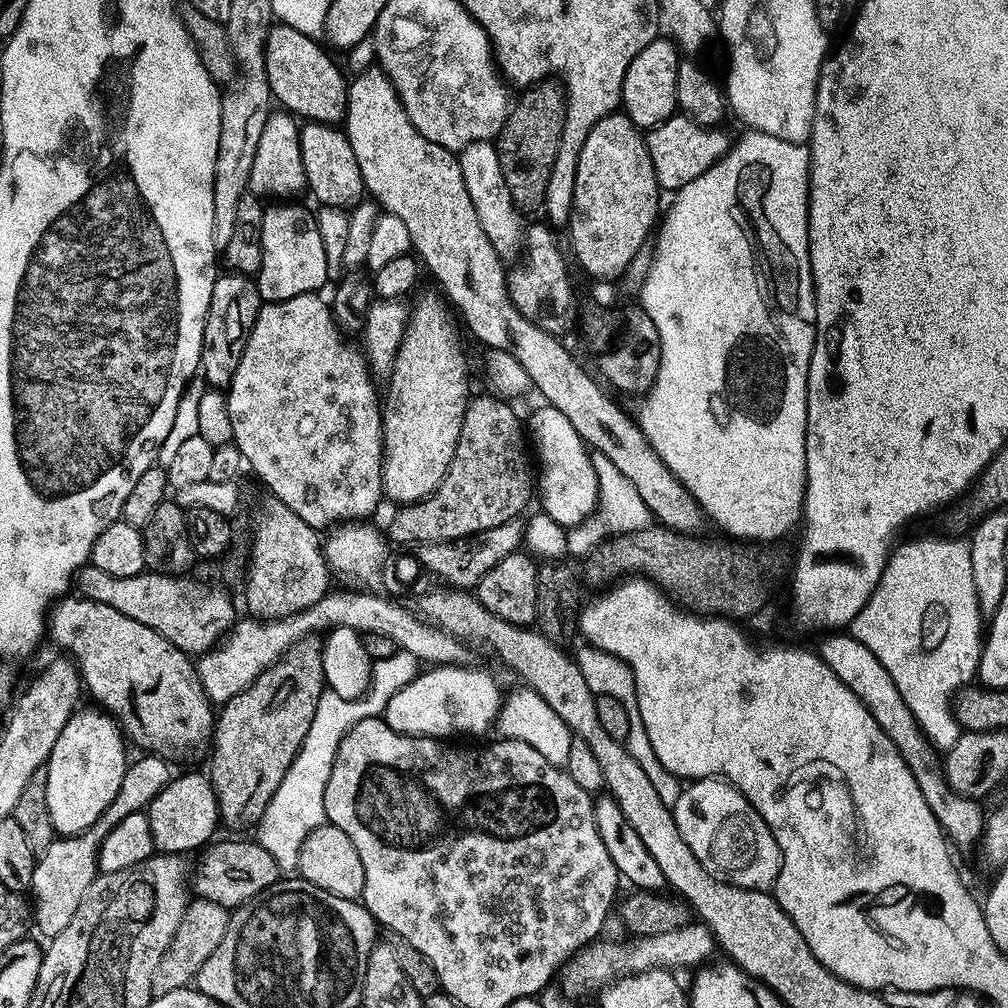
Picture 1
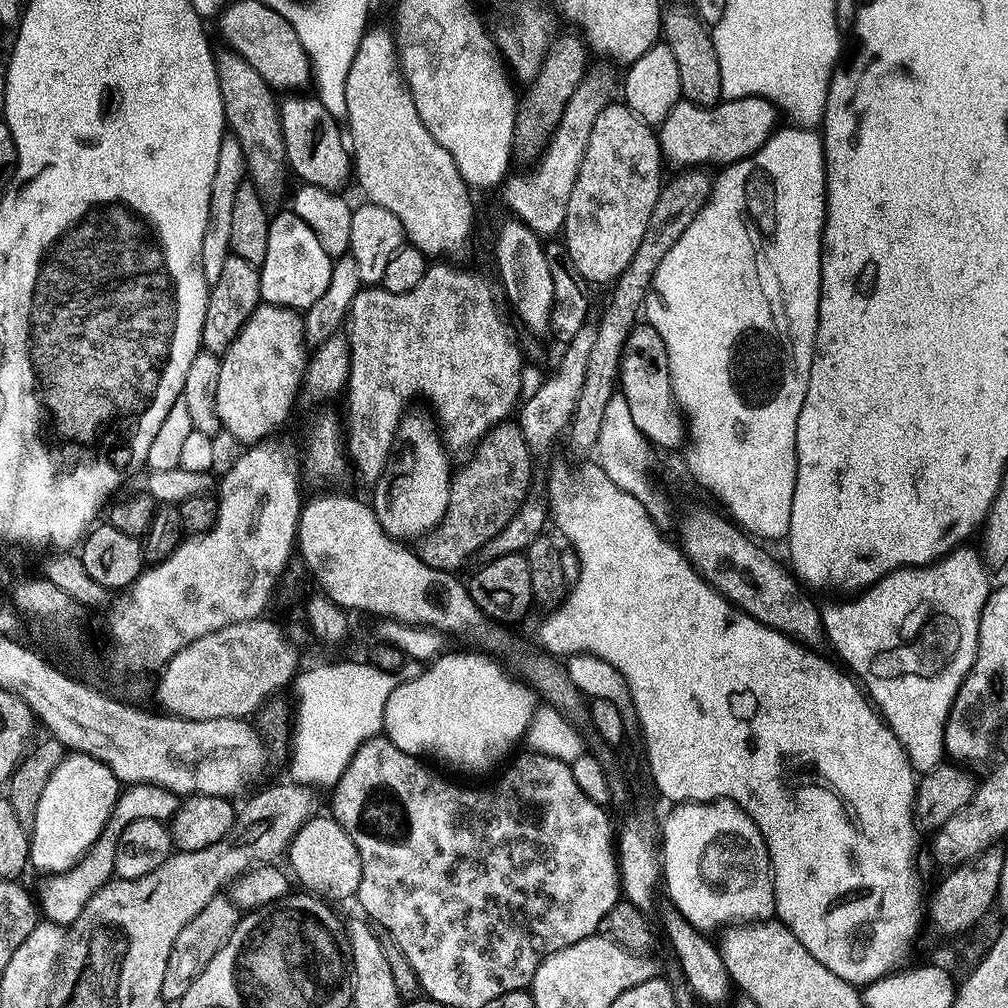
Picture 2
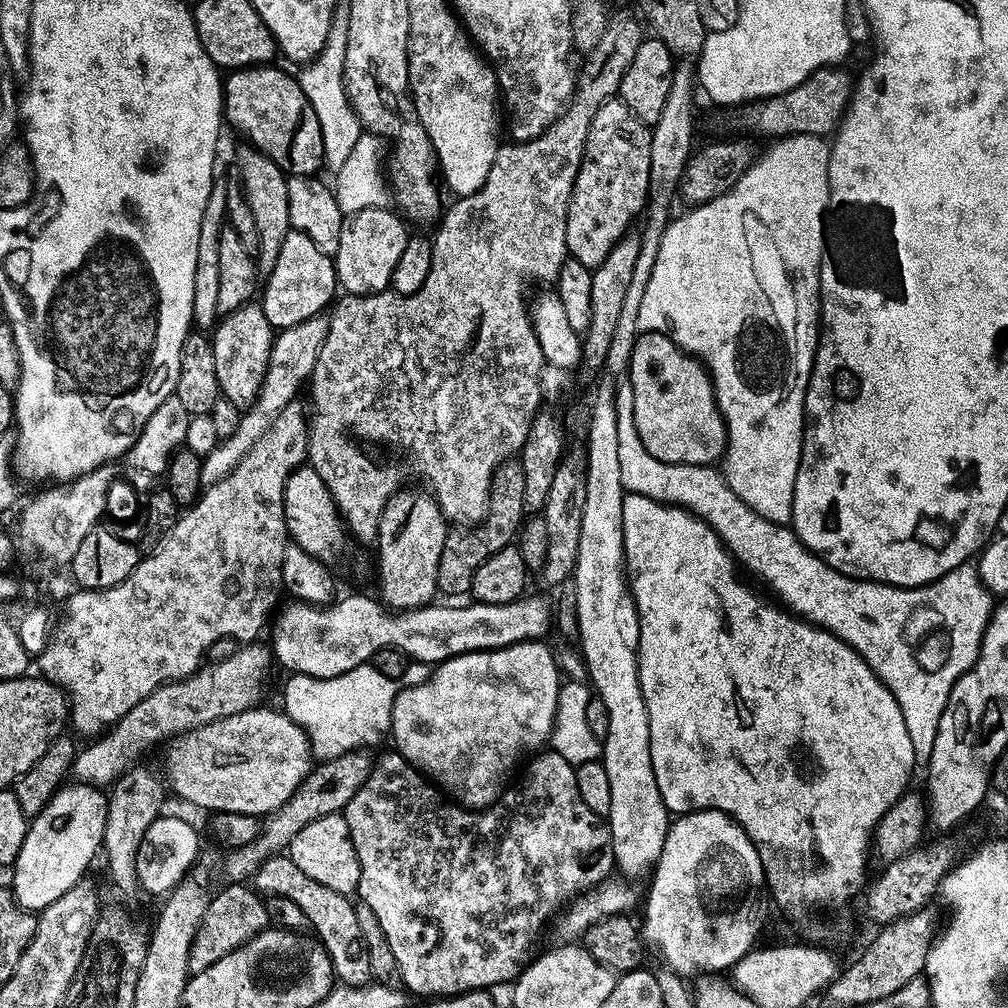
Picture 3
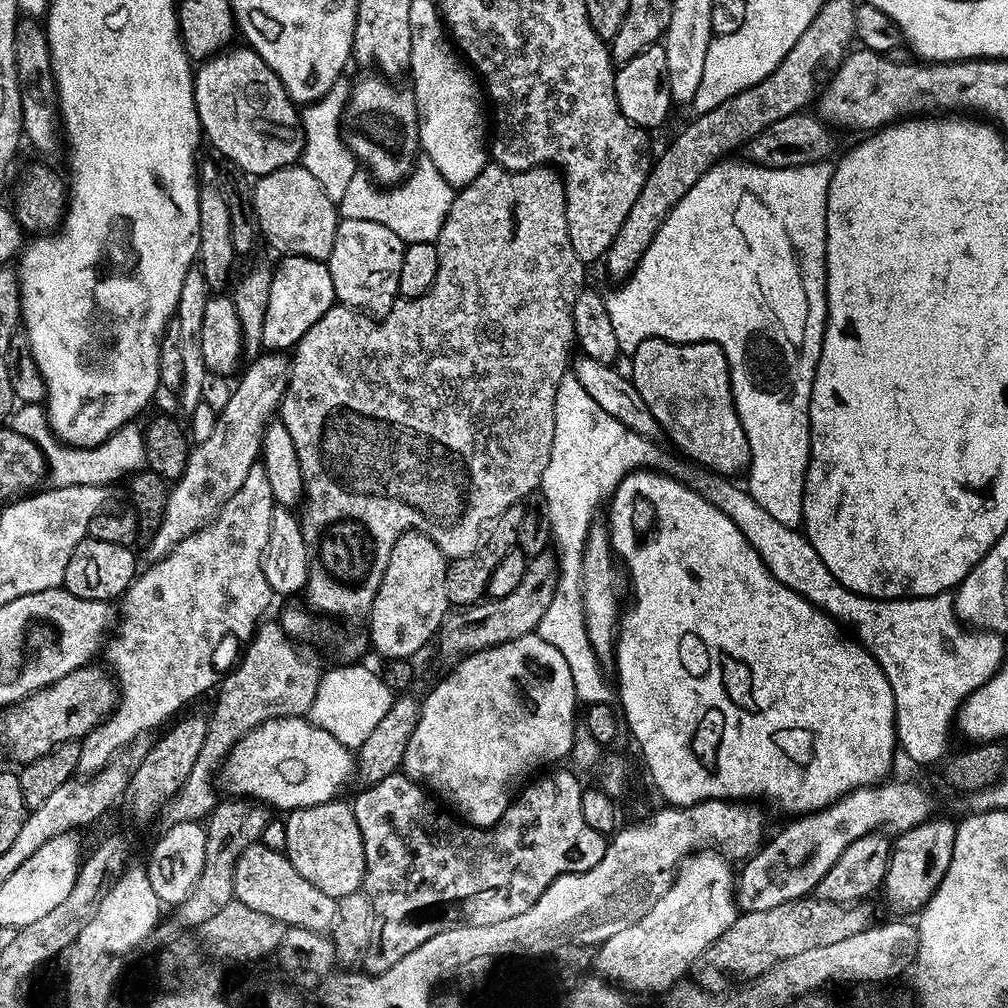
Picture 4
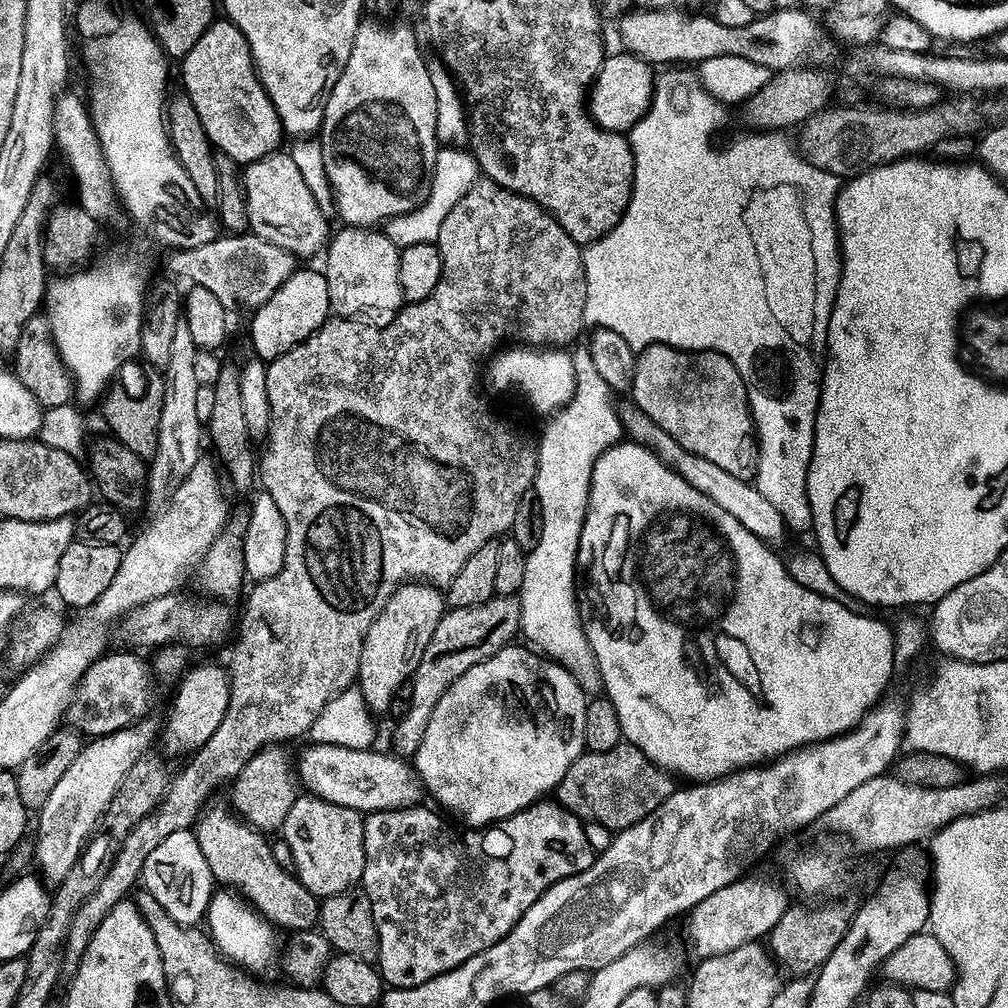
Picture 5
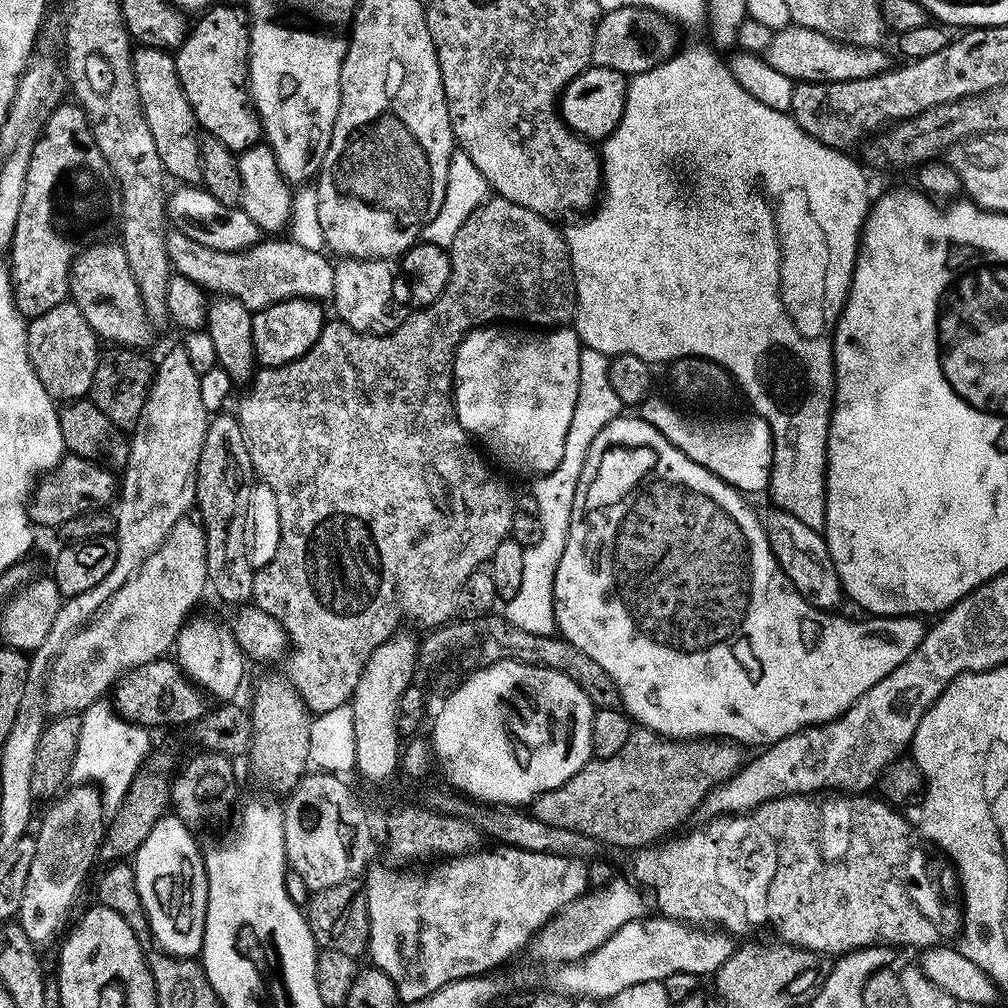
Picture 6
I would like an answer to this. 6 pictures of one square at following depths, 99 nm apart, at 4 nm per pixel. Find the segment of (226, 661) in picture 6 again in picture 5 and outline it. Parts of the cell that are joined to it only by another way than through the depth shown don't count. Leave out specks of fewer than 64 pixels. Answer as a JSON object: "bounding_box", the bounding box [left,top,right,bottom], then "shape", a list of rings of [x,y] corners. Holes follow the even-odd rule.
{"bounding_box":[160,664,231,756],"shape":[[[202,664],[191,670],[187,669],[179,681],[180,688],[174,698],[166,724],[162,726],[160,740],[165,750],[172,756],[180,755],[186,748],[192,754],[210,740],[229,705],[229,682],[231,677],[216,664]]]}

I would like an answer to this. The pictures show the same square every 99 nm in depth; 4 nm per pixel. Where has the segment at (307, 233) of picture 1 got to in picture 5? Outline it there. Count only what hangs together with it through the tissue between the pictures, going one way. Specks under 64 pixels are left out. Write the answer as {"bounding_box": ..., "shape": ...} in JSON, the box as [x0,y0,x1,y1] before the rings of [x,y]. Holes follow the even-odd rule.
{"bounding_box":[252,267,330,362],"shape":[[[301,267],[292,273],[273,296],[255,309],[256,321],[252,324],[252,348],[265,362],[277,360],[306,338],[310,338],[330,316],[330,294],[326,290],[323,271]]]}

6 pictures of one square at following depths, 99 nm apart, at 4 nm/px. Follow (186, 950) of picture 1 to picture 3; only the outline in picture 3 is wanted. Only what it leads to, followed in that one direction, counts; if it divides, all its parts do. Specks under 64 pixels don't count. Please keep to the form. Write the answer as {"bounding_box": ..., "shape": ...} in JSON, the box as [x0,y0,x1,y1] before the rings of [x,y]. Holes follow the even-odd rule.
{"bounding_box":[188,882,269,974],"shape":[[[228,882],[223,886],[225,888],[217,896],[215,893],[209,899],[206,914],[194,934],[188,959],[189,973],[195,974],[206,970],[206,966],[214,966],[214,962],[226,958],[226,954],[238,950],[247,940],[269,927],[268,905],[247,883]]]}

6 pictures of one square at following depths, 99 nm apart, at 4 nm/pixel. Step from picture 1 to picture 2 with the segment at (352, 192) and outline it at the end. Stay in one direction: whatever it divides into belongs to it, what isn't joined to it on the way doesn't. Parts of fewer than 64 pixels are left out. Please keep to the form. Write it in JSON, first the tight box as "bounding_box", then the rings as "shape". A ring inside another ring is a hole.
{"bounding_box":[278,94,354,192],"shape":[[[288,94],[285,96],[288,97],[284,101],[281,99],[278,107],[281,134],[285,142],[285,158],[291,175],[296,175],[297,181],[313,184],[314,186],[322,186],[331,192],[343,189],[343,184],[350,180],[350,177],[353,175],[354,161],[350,155],[350,148],[346,143],[346,136],[342,131],[341,125],[332,117],[330,110],[326,110],[326,106],[322,106],[322,102],[317,100],[315,95]]]}

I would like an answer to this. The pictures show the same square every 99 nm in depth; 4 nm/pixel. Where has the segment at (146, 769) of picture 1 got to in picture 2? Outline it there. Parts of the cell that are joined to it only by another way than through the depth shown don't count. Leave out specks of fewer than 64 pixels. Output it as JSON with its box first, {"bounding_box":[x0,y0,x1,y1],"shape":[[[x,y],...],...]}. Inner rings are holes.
{"bounding_box":[38,784,179,928],"shape":[[[133,784],[125,787],[116,800],[115,806],[112,807],[111,817],[106,820],[102,834],[92,843],[82,859],[77,860],[76,865],[70,870],[53,873],[43,879],[45,881],[40,886],[40,896],[38,892],[38,906],[43,917],[65,928],[73,924],[85,908],[86,902],[102,885],[113,879],[116,871],[114,857],[117,854],[118,841],[126,826],[130,826],[130,822],[142,820],[169,821],[173,819],[179,803],[178,796],[157,784]]]}

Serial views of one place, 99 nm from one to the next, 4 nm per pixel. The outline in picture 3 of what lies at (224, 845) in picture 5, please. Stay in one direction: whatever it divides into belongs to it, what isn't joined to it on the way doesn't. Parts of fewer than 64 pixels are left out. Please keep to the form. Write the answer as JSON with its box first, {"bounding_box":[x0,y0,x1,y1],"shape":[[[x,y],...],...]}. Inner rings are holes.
{"bounding_box":[254,854,372,988],"shape":[[[287,854],[272,856],[259,868],[254,877],[254,888],[265,897],[285,896],[302,910],[302,914],[306,914],[311,931],[317,932],[319,943],[324,945],[332,959],[332,970],[340,984],[362,988],[372,980],[368,953],[364,951],[358,930],[356,904],[349,897],[330,890],[330,886],[322,886],[322,882],[314,882],[314,878],[306,878]]]}

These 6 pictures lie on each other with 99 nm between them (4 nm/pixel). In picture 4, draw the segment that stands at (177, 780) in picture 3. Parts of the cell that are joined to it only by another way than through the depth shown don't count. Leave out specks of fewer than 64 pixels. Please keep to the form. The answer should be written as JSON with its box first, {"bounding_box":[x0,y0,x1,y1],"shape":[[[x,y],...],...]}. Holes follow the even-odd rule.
{"bounding_box":[218,716,354,809],"shape":[[[283,716],[277,720],[267,720],[252,728],[225,756],[222,767],[218,772],[218,780],[229,797],[247,798],[253,802],[259,802],[269,809],[305,808],[306,806],[318,806],[327,800],[337,799],[340,783],[344,775],[354,768],[354,756],[345,744],[338,742],[326,730],[312,723],[311,719],[304,716]]]}

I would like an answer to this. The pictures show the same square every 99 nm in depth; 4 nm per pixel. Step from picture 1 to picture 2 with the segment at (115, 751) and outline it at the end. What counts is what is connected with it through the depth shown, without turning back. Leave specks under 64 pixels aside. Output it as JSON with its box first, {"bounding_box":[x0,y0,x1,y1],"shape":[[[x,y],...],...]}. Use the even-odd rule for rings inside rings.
{"bounding_box":[30,752,122,874],"shape":[[[85,752],[65,755],[64,761],[50,774],[46,790],[38,802],[38,814],[30,829],[30,864],[41,874],[62,873],[82,859],[92,843],[102,834],[112,807],[122,791],[115,774],[98,758]]]}

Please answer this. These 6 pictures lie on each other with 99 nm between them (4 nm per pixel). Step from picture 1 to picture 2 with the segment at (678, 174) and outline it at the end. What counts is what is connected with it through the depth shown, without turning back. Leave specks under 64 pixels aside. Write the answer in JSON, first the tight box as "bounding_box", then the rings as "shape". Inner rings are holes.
{"bounding_box":[657,96,778,169],"shape":[[[747,96],[722,100],[719,104],[702,107],[683,98],[659,125],[657,140],[661,157],[675,169],[711,166],[727,166],[750,158],[777,131],[778,109],[766,98]]]}

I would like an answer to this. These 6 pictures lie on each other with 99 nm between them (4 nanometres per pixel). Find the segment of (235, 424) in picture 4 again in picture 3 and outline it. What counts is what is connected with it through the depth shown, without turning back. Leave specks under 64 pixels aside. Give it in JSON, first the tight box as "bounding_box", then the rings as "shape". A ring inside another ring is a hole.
{"bounding_box":[202,314,328,486],"shape":[[[324,314],[311,316],[306,318],[306,322],[298,322],[298,326],[290,326],[275,333],[260,393],[256,395],[251,404],[247,405],[234,434],[230,434],[230,438],[221,440],[214,450],[210,450],[208,456],[203,457],[202,485],[207,486],[226,478],[226,474],[230,474],[234,470],[234,466],[238,466],[238,462],[242,462],[242,458],[250,450],[250,446],[254,446],[254,442],[258,442],[258,438],[262,438],[262,434],[266,434],[266,430],[272,425],[274,418],[278,418],[278,414],[282,414],[282,410],[290,401],[297,399],[296,391],[300,387],[301,391],[311,377],[314,362],[318,358],[318,350],[322,348],[322,342],[327,333],[328,316]]]}

